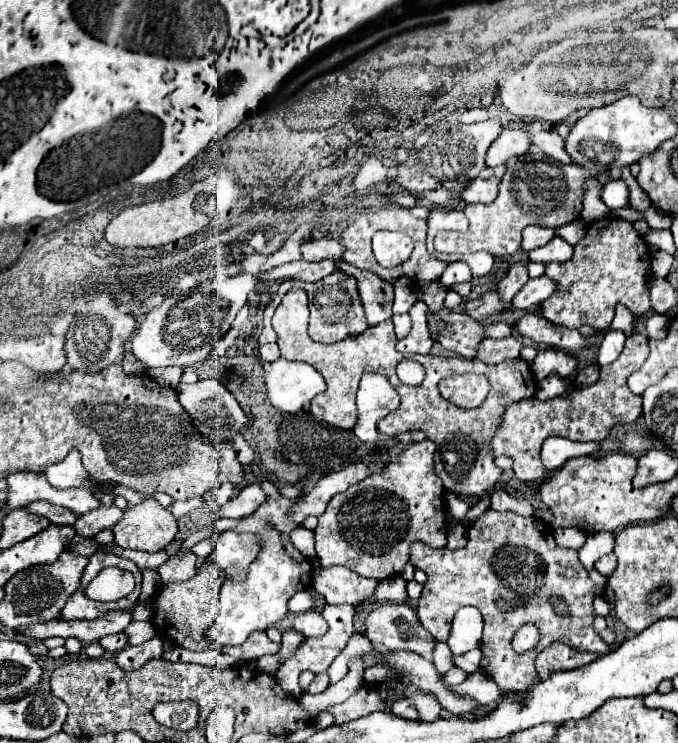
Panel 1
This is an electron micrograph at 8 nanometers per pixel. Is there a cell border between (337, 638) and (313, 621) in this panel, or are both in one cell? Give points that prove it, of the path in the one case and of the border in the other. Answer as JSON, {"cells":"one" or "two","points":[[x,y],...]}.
{"cells":"two","points":[[306,639],[323,636],[323,634],[327,632],[328,622],[325,622],[325,619],[321,614],[324,605],[326,604]]}

